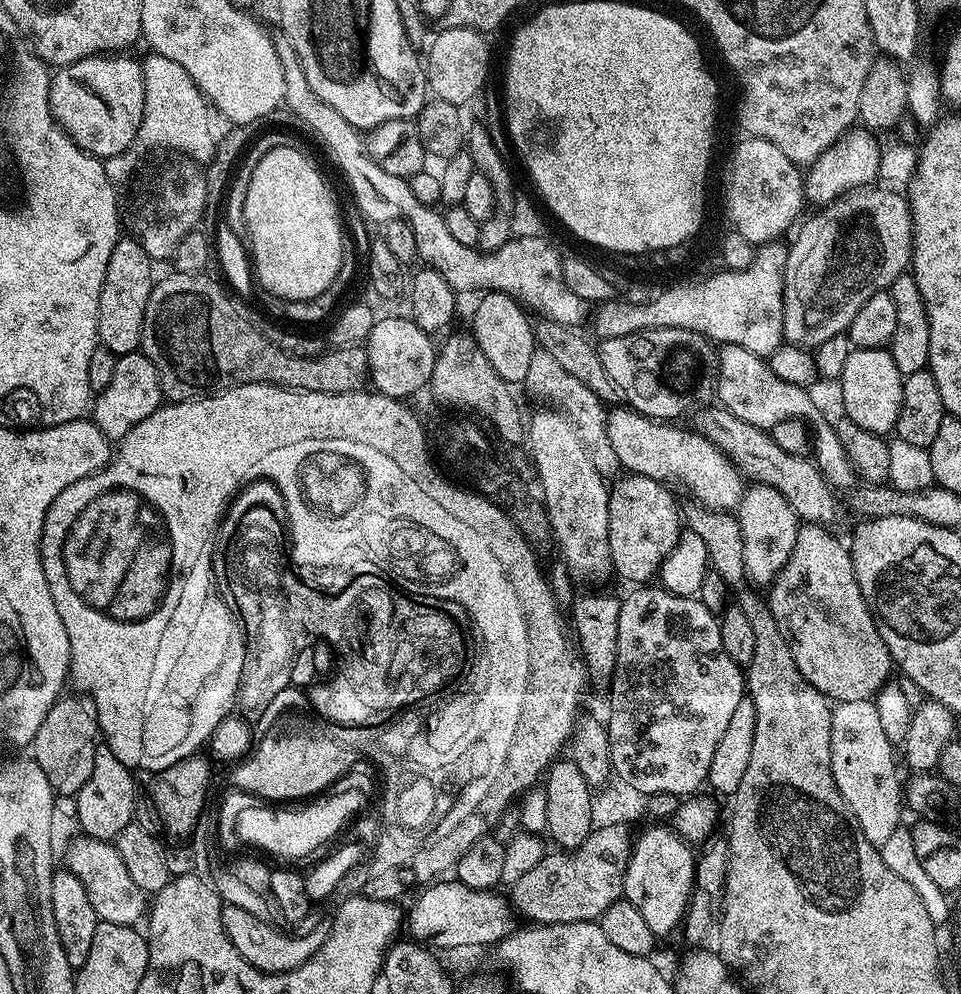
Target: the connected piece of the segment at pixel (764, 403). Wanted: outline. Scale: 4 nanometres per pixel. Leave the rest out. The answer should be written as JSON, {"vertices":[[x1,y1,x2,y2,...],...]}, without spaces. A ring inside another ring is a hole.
{"vertices":[[725,344,719,349,720,377,716,383,715,399,730,414,742,418,742,422,750,422,750,426,771,430,778,422,802,420,810,429,810,452,814,463,824,474,824,479,833,489,846,490,858,482,858,477,842,442,838,442,835,427,820,413,818,405,812,401,807,387,794,382,782,382,778,374,774,374,771,363,765,357,754,354,750,350,742,350,742,346]]}

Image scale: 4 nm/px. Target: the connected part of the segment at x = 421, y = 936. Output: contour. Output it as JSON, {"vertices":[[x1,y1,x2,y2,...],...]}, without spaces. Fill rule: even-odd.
{"vertices":[[444,878,433,882,419,893,420,897,412,904,412,909,406,912,406,932,413,941,432,950,438,948,480,948,483,944,495,946,500,941,517,931,518,920,507,895,499,896,496,890,470,889,456,878]]}

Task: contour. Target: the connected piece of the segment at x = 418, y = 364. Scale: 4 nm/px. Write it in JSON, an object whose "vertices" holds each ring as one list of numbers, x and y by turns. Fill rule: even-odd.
{"vertices":[[408,316,376,320,366,339,366,347,368,350,368,375,371,387,375,391,384,396,408,398,411,392,418,391,420,387,423,389,429,383,438,348,432,343,431,335,419,328]]}

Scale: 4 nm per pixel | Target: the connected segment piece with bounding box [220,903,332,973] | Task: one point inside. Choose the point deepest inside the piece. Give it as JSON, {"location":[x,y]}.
{"location":[265,948]}

